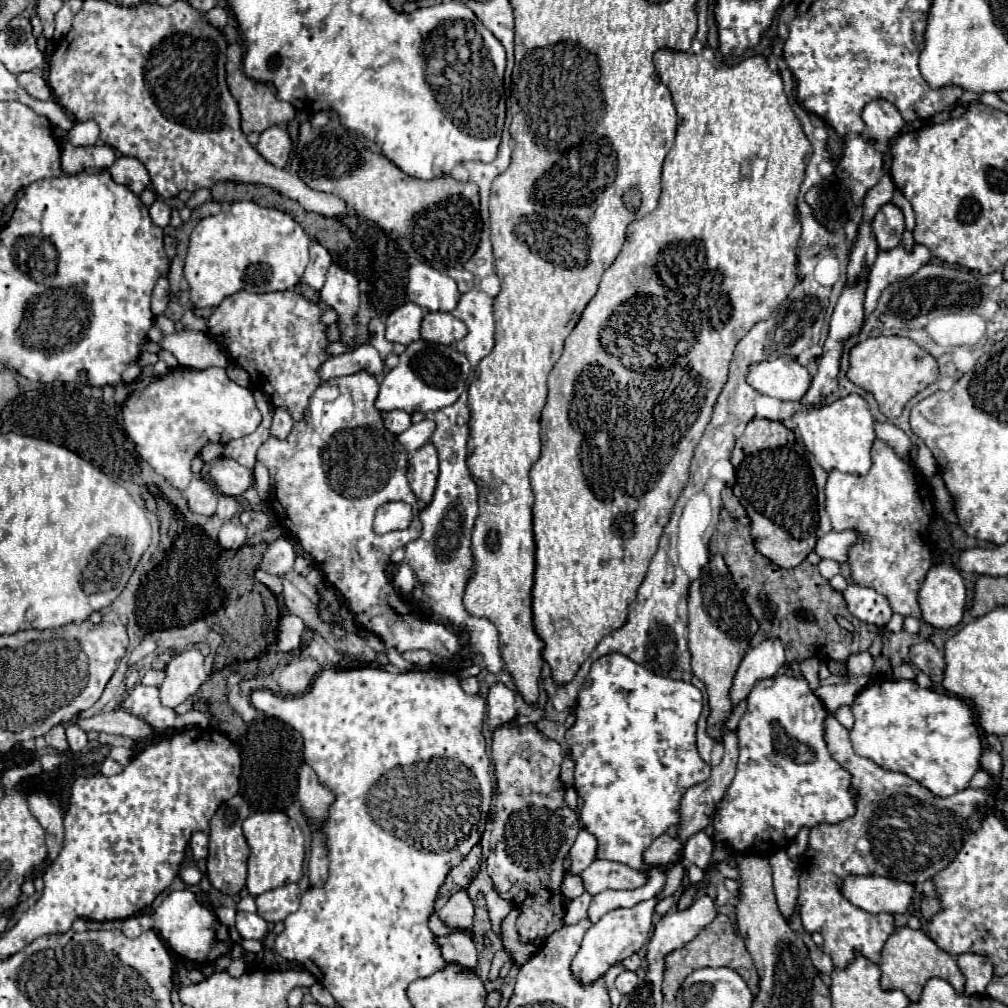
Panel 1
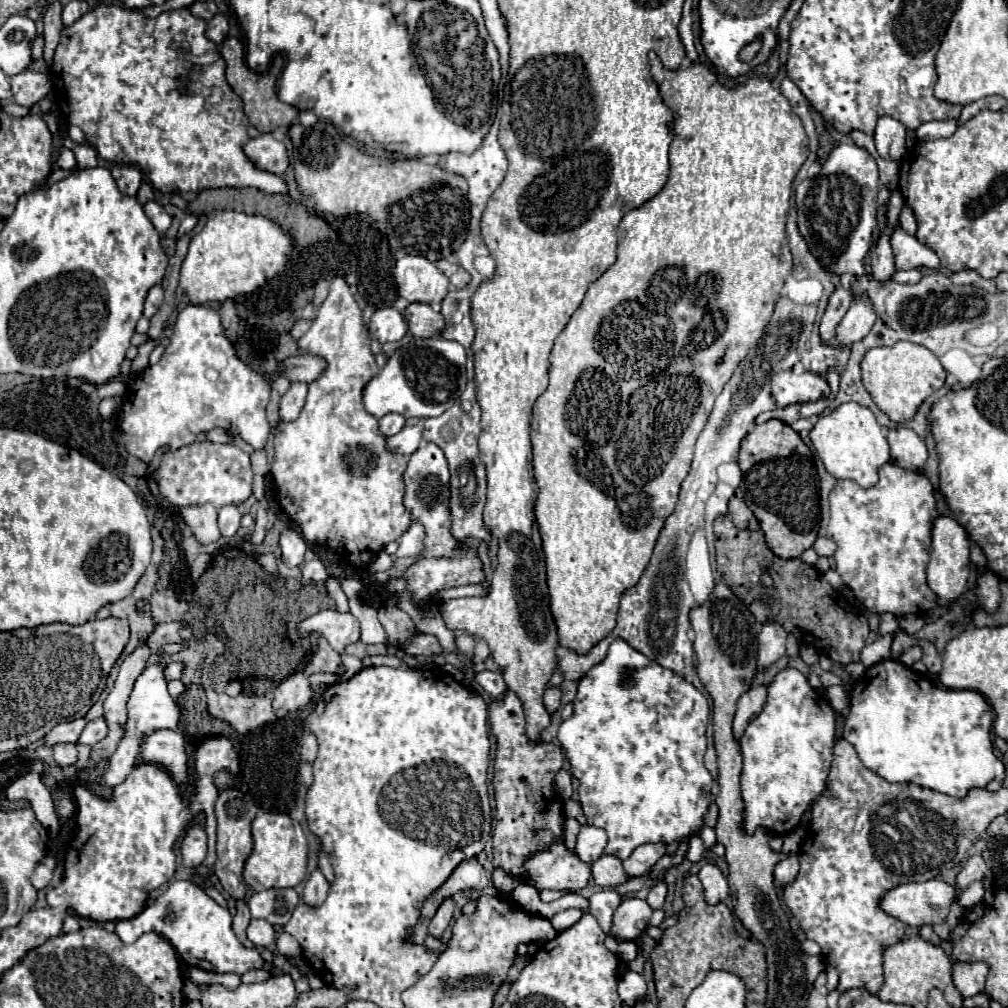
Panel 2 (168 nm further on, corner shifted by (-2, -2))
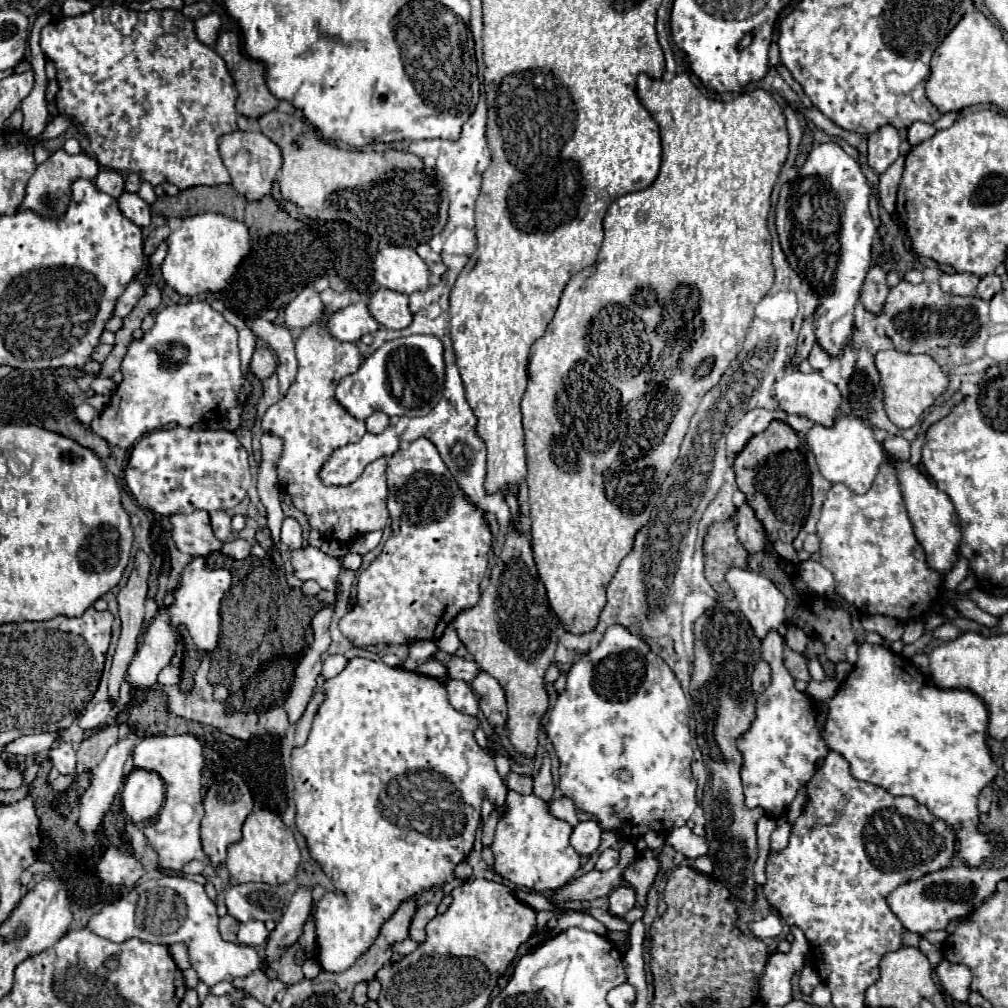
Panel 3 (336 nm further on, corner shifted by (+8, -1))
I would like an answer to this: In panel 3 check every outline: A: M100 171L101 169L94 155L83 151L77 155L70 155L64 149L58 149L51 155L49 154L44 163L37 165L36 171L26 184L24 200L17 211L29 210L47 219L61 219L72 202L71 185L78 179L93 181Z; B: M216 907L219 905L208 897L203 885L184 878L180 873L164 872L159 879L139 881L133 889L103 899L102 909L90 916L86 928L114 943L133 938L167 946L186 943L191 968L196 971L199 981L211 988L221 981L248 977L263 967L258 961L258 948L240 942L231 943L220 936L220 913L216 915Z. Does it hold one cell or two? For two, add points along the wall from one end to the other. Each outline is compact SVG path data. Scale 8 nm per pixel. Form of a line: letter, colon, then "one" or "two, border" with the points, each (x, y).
A: one
B: one

